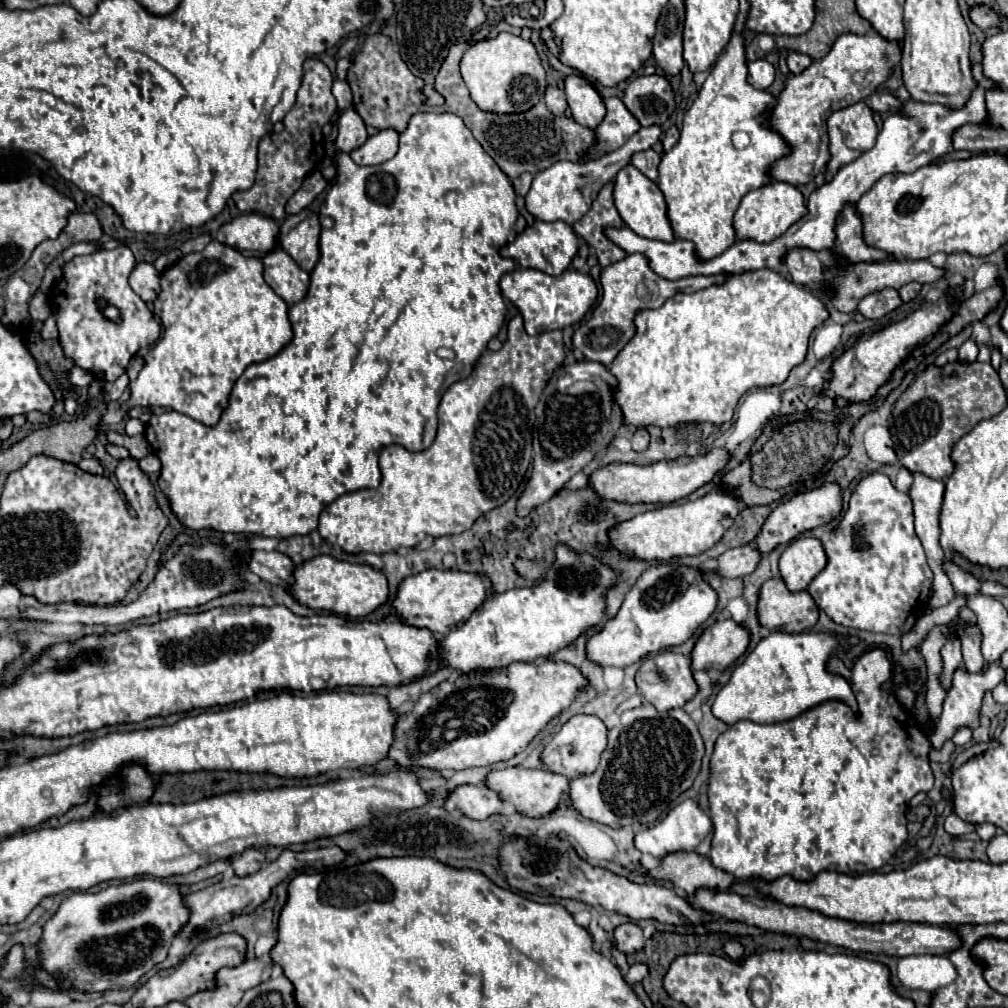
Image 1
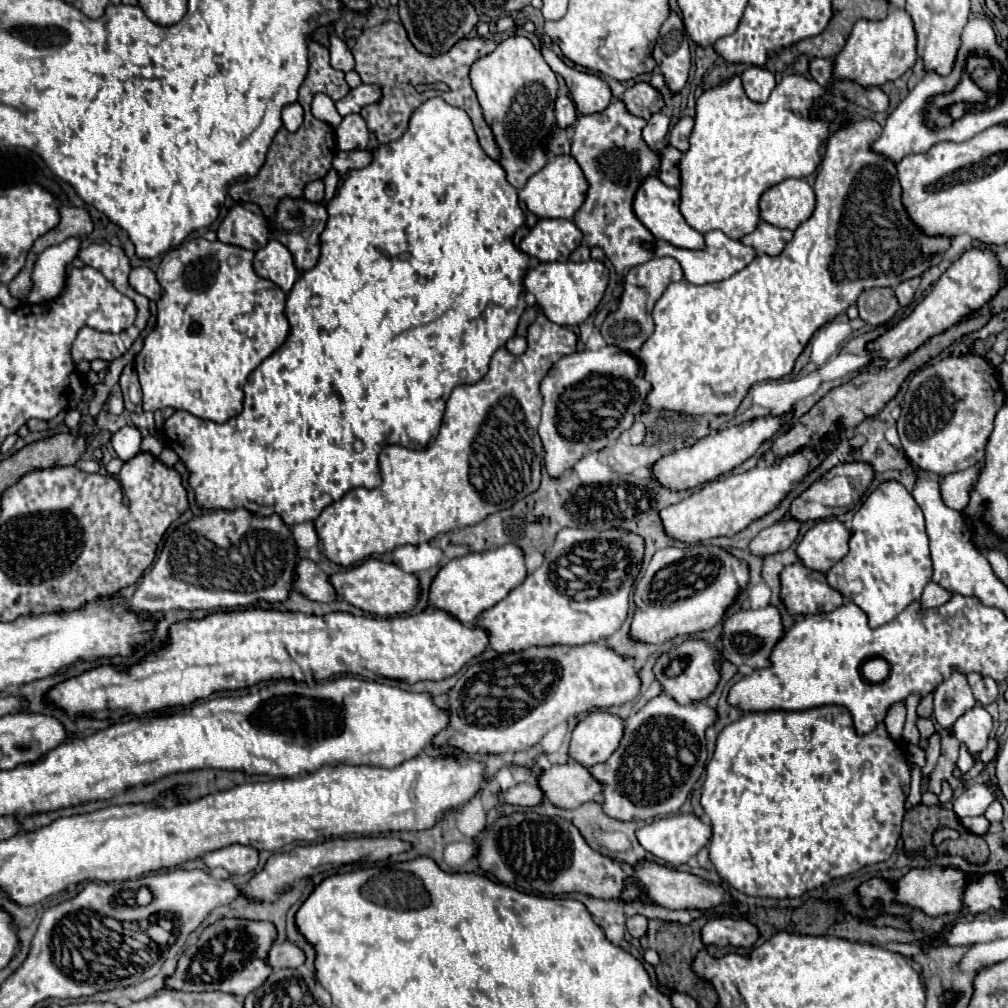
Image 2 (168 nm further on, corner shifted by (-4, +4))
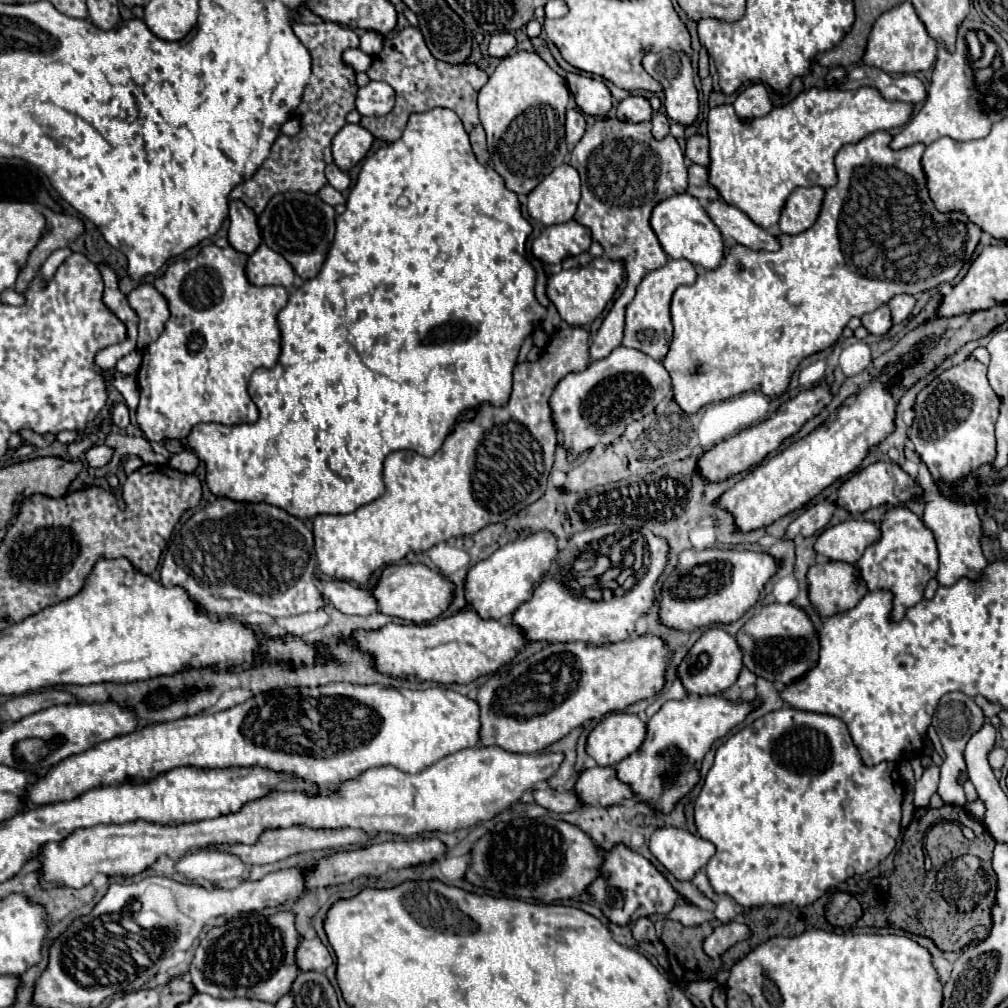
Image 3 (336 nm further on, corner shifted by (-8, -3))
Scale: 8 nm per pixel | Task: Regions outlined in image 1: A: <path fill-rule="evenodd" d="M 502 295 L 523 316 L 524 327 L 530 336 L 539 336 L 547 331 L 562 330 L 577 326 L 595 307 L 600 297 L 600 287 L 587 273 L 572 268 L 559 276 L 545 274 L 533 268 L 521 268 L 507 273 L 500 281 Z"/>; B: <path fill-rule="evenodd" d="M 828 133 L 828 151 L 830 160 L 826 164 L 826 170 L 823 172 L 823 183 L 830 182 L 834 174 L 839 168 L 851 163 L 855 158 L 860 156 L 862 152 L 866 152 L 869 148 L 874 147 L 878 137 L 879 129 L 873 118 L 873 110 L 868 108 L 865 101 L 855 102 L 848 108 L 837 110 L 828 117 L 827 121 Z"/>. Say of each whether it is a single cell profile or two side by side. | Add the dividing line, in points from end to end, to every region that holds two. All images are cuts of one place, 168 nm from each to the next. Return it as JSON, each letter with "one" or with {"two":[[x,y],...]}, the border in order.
{"A":"one","B":"one"}

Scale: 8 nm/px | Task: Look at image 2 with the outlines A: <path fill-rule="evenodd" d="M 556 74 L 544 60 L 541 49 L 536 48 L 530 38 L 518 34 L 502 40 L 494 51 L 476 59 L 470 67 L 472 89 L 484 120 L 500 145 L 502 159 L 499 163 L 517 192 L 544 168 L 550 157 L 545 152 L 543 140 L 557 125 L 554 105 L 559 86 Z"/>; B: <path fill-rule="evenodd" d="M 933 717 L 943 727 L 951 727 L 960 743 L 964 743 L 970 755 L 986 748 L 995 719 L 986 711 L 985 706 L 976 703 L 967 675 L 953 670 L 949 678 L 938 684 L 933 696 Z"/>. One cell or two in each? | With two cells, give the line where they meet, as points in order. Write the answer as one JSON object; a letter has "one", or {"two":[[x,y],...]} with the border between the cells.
{"A":"one","B":{"two":[[977,703],[967,709],[952,726]]}}

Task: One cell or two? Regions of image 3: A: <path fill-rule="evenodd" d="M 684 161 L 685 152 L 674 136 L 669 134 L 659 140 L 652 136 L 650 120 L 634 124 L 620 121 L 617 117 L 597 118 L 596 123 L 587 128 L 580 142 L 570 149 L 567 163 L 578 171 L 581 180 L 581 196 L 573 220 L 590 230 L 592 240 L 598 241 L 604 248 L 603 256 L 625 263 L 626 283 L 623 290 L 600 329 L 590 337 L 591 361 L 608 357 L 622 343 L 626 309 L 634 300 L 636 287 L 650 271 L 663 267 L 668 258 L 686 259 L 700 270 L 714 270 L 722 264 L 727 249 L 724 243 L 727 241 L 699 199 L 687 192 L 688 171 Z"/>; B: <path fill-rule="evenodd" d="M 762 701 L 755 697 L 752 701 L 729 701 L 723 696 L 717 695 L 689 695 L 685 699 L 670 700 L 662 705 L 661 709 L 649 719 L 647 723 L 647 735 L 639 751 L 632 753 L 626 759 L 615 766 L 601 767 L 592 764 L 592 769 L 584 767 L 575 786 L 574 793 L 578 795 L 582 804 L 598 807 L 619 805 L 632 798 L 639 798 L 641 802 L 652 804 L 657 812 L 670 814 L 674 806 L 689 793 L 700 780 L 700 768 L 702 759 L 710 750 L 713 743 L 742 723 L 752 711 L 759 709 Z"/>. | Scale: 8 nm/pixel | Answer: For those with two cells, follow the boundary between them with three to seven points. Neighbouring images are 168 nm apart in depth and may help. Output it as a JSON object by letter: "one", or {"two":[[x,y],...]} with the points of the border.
{"A":{"two":[[686,192],[672,194],[662,200],[650,214],[650,226],[660,246],[669,257]]},"B":{"two":[[615,766],[616,775],[630,785],[635,797]]}}

